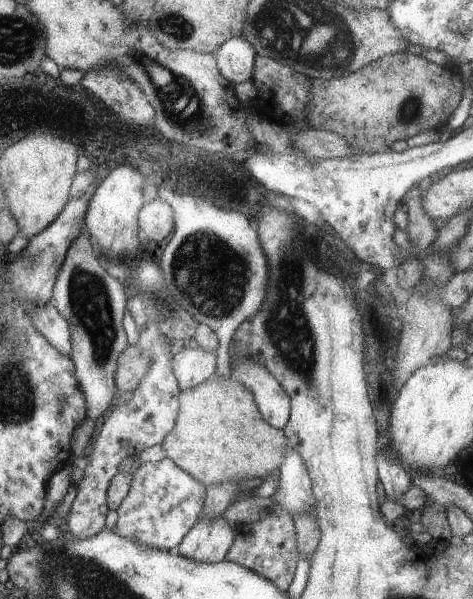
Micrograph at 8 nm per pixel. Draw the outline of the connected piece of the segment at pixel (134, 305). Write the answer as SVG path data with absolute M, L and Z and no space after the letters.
M141 296L127 299L127 309L135 319L140 335L136 345L151 354L151 367L148 374L140 381L139 387L133 390L132 400L130 402L120 400L118 405L112 408L105 424L100 426L98 436L94 436L90 442L90 460L84 470L82 481L76 485L77 493L67 518L72 536L78 540L92 538L105 528L104 519L108 512L106 490L108 490L108 482L120 472L121 462L130 454L141 454L142 450L162 444L174 428L179 413L180 390L171 365L178 348L160 332L159 327L151 320L147 308L148 303L145 303Z

